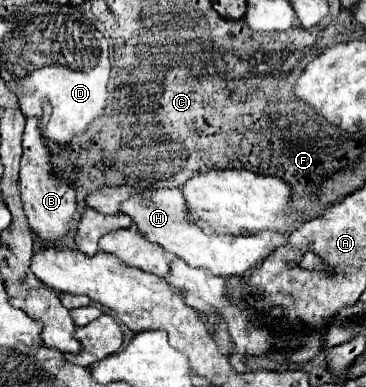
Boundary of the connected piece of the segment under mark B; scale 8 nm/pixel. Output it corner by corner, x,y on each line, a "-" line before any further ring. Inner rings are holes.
45,100
43,104
43,116
39,118
27,118
25,134
23,134
23,156
21,156
21,170
19,170
19,190
21,190
21,202
23,210
29,218
29,226
39,232
43,240
49,244
55,244
57,238
61,238
67,232
69,220
75,214
75,190
69,182
59,180
53,174
51,164
51,150
45,144
45,138
41,134
41,128
47,124
51,114
51,106

